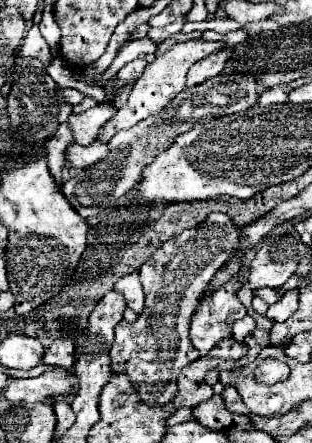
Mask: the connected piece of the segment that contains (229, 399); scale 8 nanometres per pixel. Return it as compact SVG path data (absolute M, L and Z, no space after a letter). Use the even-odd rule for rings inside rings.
M225 386L225 390L223 390L221 396L223 396L223 404L225 404L227 410L249 416L249 410L247 410L247 406L245 406L245 402L243 402L243 398L239 396L239 392L237 392L235 386Z

